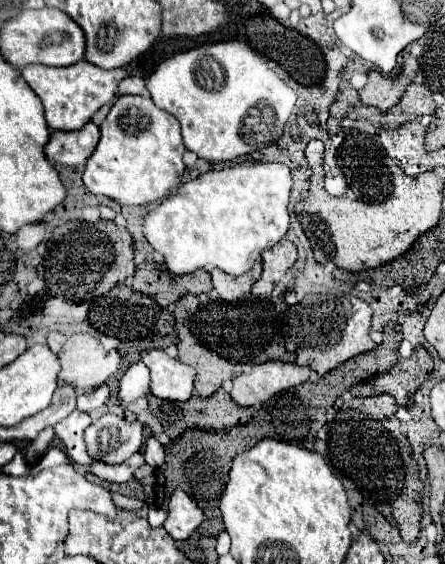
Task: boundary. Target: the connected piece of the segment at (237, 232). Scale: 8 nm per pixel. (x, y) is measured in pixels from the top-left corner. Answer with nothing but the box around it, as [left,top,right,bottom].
[143,162,293,276]

